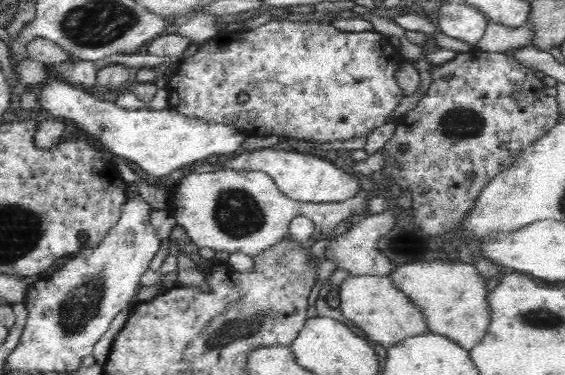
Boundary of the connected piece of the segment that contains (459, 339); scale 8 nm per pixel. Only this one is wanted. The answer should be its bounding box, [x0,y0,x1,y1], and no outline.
[388,260,488,351]

